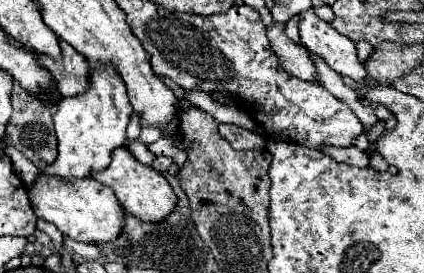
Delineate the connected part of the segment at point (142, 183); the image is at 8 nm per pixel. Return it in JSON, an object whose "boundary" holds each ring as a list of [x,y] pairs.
{"boundary":[[[116,147],[112,151],[112,163],[98,173],[94,171],[92,177],[114,191],[114,195],[120,199],[120,205],[126,213],[132,213],[140,219],[162,221],[176,205],[176,195],[172,193],[172,187],[162,177],[162,173],[158,173],[152,167],[142,165],[126,147]]]}

